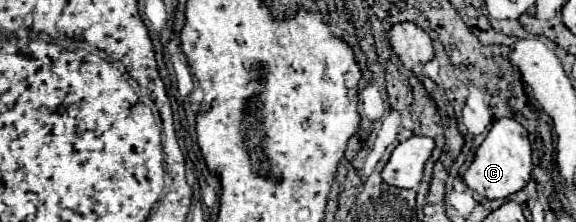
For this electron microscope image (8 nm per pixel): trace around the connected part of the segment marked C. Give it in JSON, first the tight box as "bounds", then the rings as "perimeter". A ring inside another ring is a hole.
{"bounds":[463,118,531,200],"perimeter":[[[501,118],[493,124],[485,140],[477,146],[475,156],[469,164],[469,168],[463,174],[463,182],[475,190],[477,194],[489,198],[489,200],[505,200],[513,192],[521,190],[529,178],[531,178],[531,144],[527,138],[527,130],[513,118]]]}

